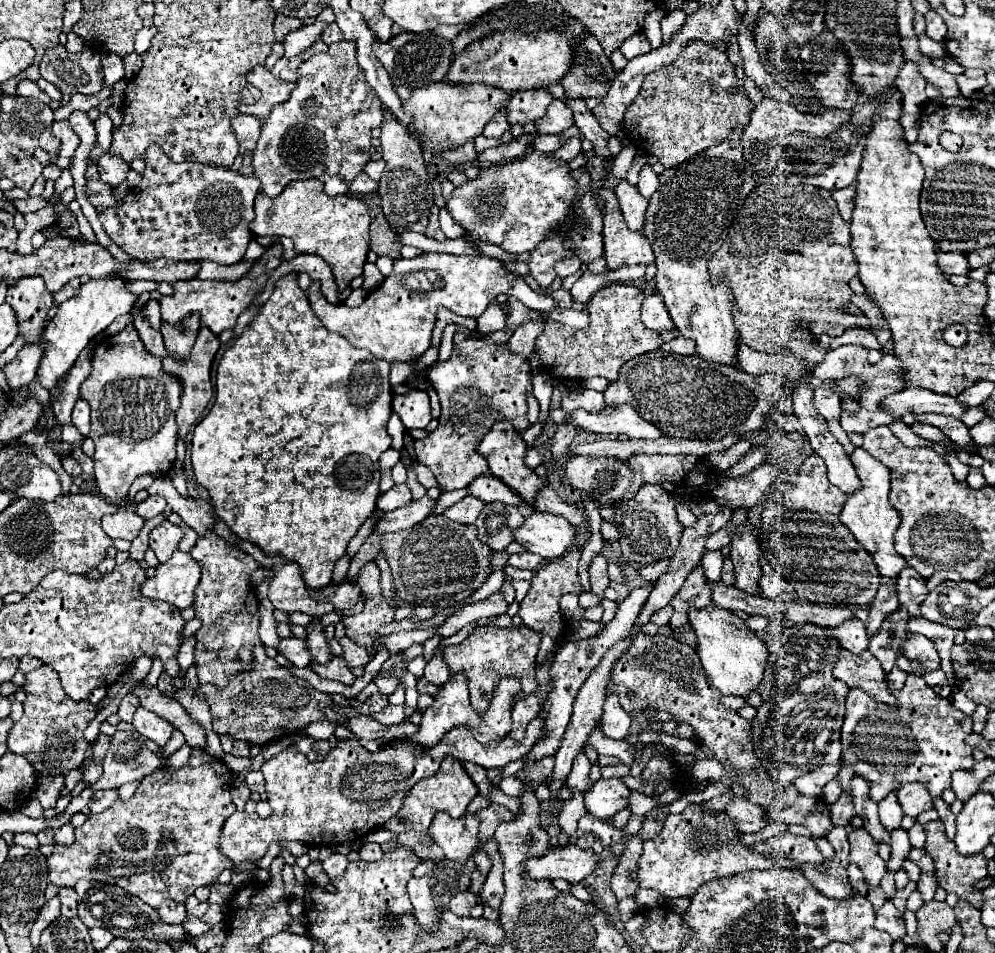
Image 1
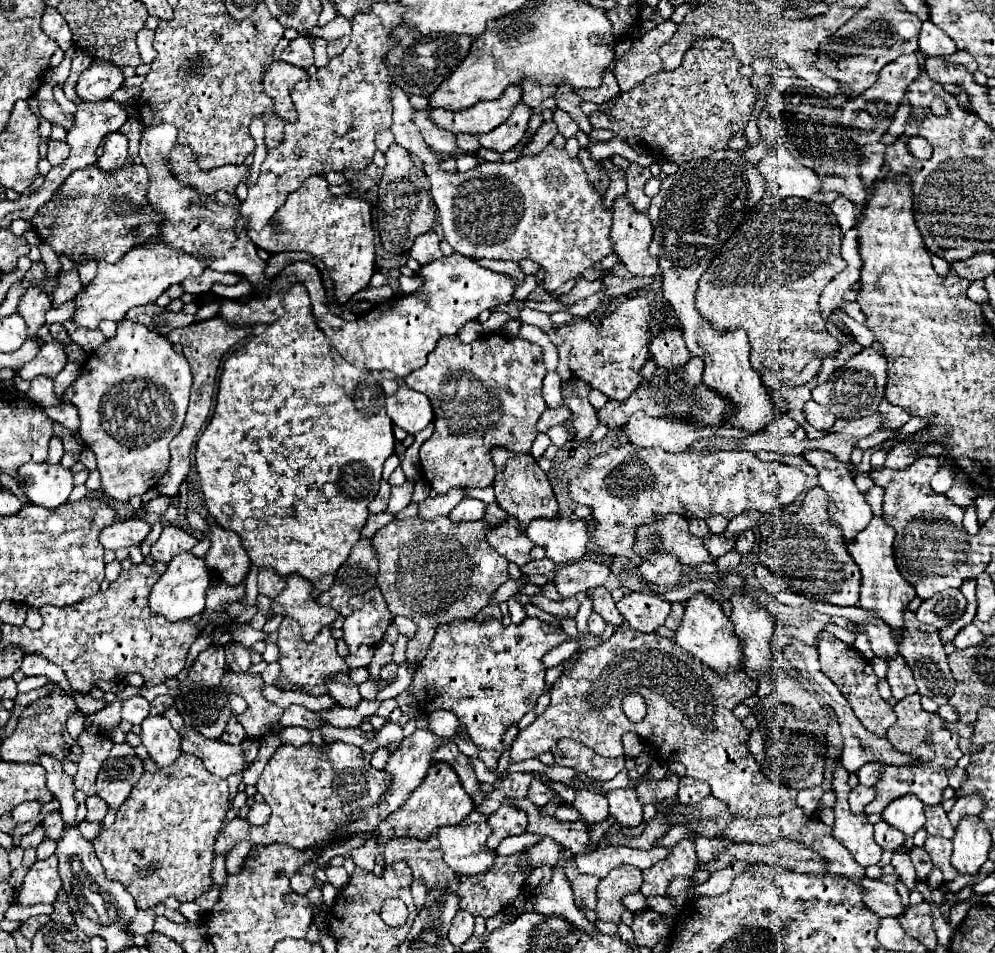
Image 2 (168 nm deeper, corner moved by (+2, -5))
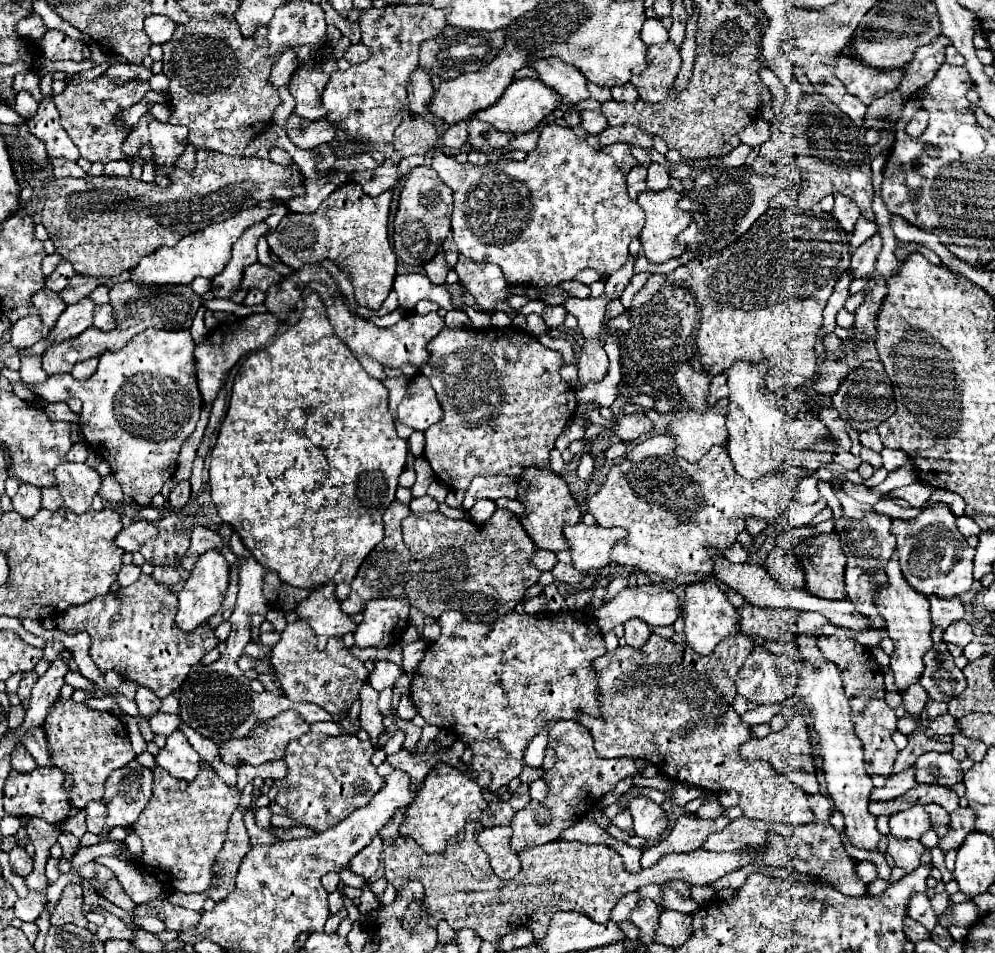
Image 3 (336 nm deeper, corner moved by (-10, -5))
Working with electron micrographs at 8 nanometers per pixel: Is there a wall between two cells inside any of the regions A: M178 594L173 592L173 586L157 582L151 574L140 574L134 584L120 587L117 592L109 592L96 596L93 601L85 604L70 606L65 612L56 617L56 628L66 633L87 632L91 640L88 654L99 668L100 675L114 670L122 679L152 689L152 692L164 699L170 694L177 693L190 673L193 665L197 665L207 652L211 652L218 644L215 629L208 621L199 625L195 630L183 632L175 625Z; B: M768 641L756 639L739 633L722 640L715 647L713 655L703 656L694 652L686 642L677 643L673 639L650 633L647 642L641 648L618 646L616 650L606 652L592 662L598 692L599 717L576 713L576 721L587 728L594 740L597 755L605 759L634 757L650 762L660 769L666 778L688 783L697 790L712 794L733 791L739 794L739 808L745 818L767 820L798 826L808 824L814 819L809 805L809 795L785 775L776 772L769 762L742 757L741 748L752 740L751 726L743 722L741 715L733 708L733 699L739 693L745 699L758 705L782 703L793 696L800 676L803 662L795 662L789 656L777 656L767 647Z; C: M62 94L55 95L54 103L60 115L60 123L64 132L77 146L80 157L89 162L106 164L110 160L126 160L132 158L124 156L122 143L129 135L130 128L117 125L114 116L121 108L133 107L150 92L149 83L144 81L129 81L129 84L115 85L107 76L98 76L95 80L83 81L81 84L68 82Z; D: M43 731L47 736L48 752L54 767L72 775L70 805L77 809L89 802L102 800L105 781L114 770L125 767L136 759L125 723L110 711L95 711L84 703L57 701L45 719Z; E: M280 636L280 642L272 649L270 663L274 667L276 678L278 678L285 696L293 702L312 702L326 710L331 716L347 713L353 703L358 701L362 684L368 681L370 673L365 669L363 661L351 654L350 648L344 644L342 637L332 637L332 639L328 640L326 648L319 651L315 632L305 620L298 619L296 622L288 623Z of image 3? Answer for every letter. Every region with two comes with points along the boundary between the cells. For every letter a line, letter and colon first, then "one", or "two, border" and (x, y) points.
A: one
B: two, border (755, 638), (752, 650), (744, 660), (734, 680), (737, 693)
C: one
D: one
E: one

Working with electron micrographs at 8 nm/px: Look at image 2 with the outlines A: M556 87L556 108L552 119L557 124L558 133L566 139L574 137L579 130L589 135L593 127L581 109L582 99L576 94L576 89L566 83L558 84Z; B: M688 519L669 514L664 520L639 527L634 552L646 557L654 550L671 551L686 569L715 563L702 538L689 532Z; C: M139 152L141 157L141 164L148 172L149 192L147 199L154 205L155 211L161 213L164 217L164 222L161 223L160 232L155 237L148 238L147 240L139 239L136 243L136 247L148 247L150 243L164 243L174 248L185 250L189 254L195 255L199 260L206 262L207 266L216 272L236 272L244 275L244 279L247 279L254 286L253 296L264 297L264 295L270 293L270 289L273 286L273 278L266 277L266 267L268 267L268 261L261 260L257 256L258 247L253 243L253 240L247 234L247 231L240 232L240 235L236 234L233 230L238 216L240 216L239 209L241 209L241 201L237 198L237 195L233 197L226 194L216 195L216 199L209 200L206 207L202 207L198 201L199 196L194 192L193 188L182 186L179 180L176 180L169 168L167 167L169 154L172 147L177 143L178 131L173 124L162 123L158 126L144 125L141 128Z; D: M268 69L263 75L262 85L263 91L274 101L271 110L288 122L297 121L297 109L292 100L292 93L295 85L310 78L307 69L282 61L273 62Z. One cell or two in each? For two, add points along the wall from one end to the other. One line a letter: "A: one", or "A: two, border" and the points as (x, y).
A: two, border (556, 108), (558, 107), (563, 110), (580, 129)
B: one
C: one
D: one

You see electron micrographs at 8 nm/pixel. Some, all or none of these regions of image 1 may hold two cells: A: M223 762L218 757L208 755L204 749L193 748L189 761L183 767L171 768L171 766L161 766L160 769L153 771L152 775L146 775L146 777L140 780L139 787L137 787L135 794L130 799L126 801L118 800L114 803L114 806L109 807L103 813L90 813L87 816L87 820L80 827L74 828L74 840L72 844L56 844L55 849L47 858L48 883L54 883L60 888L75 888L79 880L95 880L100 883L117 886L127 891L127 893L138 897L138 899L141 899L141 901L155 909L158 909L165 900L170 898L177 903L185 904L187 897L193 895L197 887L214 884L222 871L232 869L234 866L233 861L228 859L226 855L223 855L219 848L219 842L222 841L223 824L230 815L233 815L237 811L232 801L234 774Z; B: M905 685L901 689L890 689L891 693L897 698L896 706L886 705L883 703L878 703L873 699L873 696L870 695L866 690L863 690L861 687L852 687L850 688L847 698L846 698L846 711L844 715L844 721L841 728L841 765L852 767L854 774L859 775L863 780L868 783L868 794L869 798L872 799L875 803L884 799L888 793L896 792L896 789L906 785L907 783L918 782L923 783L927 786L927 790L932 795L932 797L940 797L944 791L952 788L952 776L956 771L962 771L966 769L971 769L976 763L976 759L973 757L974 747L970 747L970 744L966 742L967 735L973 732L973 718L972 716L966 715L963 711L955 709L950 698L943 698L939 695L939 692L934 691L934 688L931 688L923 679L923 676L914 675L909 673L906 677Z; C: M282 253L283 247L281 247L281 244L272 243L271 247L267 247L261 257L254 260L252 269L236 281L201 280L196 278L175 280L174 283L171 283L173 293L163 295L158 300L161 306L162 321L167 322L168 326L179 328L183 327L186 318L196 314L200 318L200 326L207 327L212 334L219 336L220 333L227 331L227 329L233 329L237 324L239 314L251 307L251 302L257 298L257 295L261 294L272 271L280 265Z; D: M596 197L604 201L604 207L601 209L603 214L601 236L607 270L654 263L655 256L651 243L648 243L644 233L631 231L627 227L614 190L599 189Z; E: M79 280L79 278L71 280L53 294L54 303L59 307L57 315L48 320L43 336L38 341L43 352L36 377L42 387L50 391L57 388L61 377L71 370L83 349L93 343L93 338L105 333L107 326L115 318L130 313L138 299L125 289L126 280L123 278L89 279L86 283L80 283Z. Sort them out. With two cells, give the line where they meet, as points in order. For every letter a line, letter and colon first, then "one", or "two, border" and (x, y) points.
A: one
B: one
C: one
D: one
E: two, border (82, 283), (73, 296), (58, 306)

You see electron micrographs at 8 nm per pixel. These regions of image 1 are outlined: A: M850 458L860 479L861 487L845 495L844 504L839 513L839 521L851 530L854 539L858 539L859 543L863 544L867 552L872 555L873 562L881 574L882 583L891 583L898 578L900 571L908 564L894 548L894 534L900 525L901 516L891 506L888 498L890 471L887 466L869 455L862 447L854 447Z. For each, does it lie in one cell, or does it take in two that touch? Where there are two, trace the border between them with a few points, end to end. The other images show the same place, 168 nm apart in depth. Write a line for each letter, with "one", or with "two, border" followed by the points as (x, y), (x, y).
A: one

